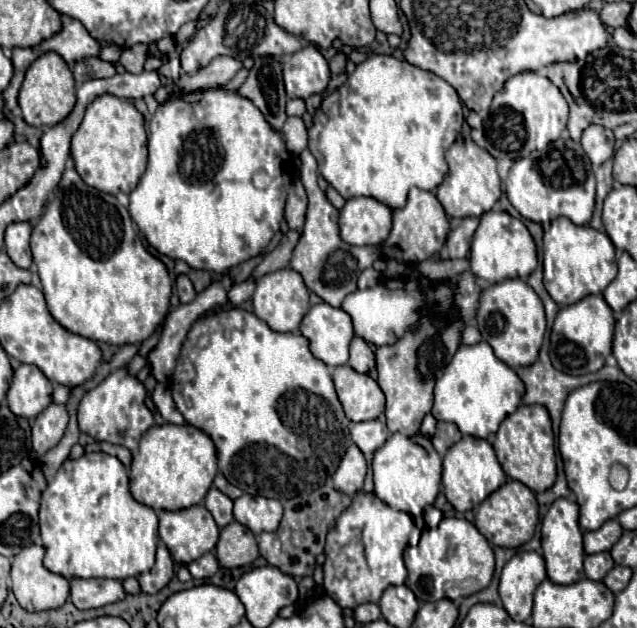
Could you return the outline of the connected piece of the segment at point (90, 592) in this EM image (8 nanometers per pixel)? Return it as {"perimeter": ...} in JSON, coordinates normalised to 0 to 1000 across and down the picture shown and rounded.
{"perimeter":[[[143,920],[143,924],[111,924],[111,955],[124,971],[162,968],[168,962],[193,955],[199,946],[187,924]]]}

